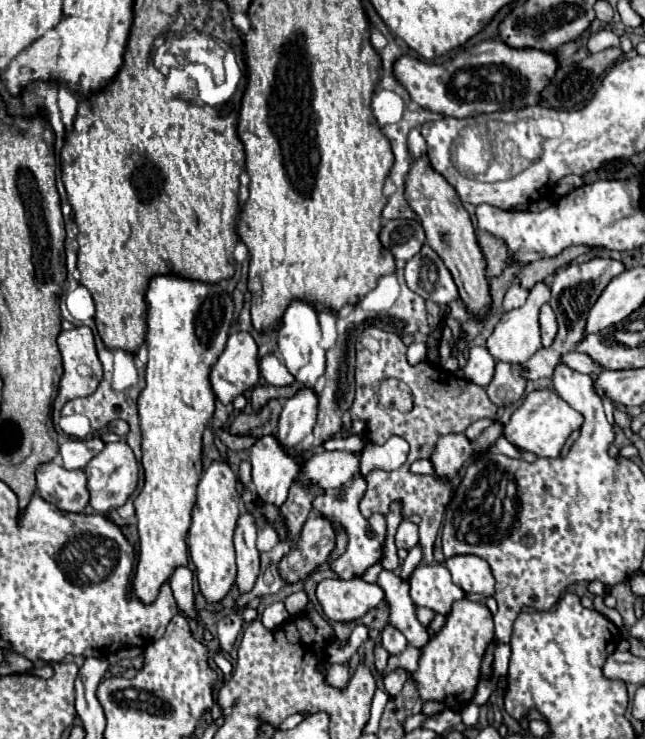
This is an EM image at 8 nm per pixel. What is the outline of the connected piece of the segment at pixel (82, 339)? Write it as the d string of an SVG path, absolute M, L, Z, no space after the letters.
M79 326L79 328L71 328L71 330L63 330L57 338L57 346L63 358L63 376L59 380L59 390L57 390L57 398L53 404L53 416L55 416L55 426L59 422L59 412L65 406L65 402L77 398L77 396L87 396L95 390L95 386L99 384L101 376L103 376L103 368L101 362L97 358L97 350L95 350L95 342L93 342L93 332L87 326Z

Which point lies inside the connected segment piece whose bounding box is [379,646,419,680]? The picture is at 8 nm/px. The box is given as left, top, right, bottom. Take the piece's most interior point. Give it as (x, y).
(409, 658)

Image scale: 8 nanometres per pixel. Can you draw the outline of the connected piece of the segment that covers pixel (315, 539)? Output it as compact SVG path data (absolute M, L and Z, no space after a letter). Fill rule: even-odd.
M311 514L295 540L295 546L281 558L277 570L287 584L295 584L313 574L333 552L335 530L327 518Z

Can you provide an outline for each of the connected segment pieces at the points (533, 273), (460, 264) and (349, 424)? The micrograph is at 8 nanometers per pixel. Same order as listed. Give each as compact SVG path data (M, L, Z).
M571 246L567 250L563 250L559 256L555 258L543 258L543 260L537 260L537 262L531 262L527 264L519 274L519 284L527 290L531 290L537 282L543 282L547 276L555 274L559 268L567 266L569 262L573 262L581 252L585 252L587 248L585 246Z
M421 154L417 160L411 162L409 174L405 178L405 198L421 220L421 226L427 234L427 244L443 258L445 266L451 270L467 310L471 314L485 314L491 302L489 282L483 266L483 254L479 254L479 244L475 242L471 218L455 190L451 190L451 184L439 172L433 170L427 154Z
M347 412L341 416L341 420L343 420L351 435L363 434L367 428L365 421L352 421Z

